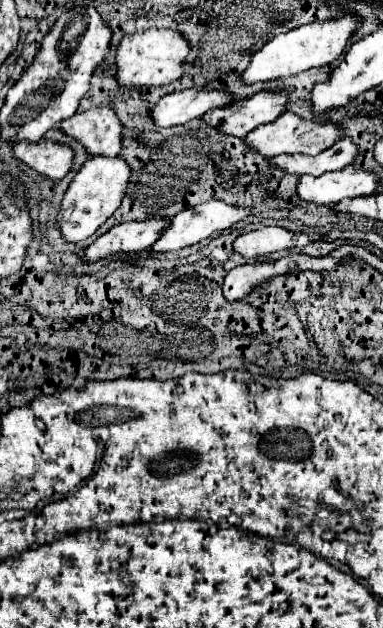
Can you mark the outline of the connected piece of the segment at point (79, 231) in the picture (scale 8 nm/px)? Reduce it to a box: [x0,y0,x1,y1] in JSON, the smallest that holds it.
[58,155,132,243]

